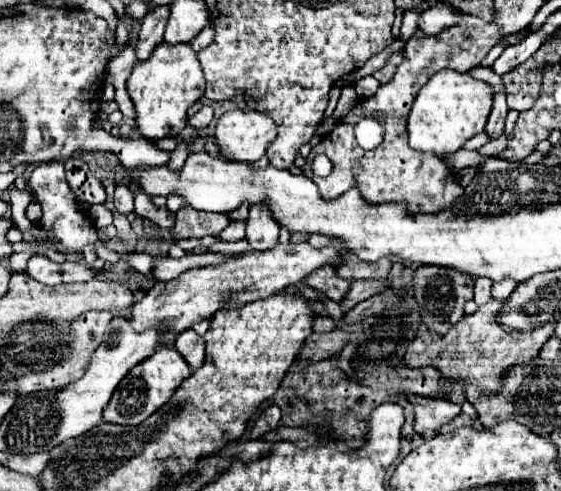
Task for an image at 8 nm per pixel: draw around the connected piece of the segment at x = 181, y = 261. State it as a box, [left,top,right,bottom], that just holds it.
[154,252,232,282]

